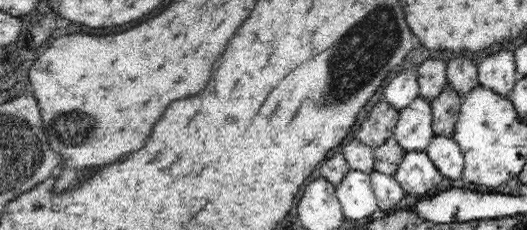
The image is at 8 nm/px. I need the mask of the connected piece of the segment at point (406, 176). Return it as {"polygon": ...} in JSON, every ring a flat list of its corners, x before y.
{"polygon":[[426,150,406,151,393,177,412,196,428,195,443,178]]}

